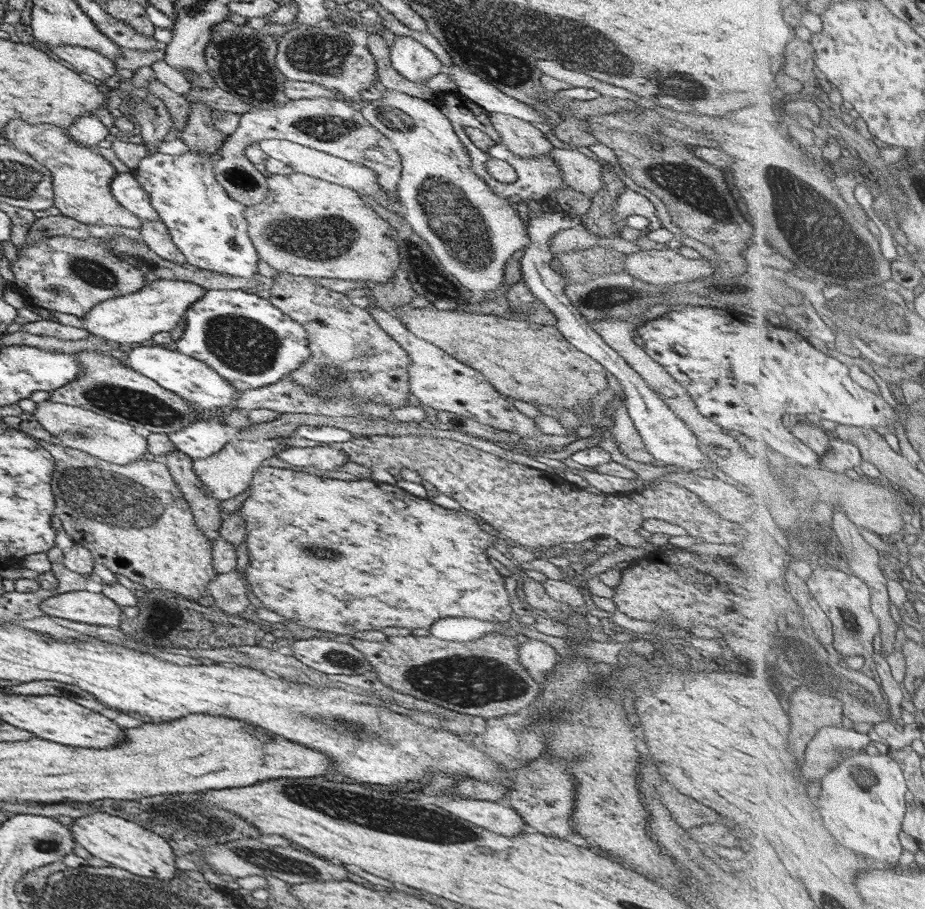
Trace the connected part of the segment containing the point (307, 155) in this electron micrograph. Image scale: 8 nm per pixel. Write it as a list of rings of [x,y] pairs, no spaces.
[[[261,139],[257,142],[257,144],[267,157],[281,161],[285,164],[285,166],[288,166],[294,172],[305,176],[312,176],[313,178],[318,178],[319,180],[326,180],[327,182],[331,182],[345,188],[350,188],[356,193],[358,192],[358,194],[371,196],[377,204],[381,204],[381,206],[391,212],[394,212],[397,216],[404,216],[404,206],[400,199],[390,201],[390,198],[388,197],[388,193],[395,192],[385,192],[376,181],[376,175],[373,174],[369,168],[361,166],[361,164],[347,162],[345,160],[324,154],[324,152],[289,142],[285,139]]]

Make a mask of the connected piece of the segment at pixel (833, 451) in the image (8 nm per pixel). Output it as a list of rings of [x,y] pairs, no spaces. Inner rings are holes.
[[[833,436],[830,447],[823,456],[820,456],[820,468],[825,468],[827,471],[833,471],[841,475],[843,472],[847,472],[849,468],[861,466],[863,461],[862,452],[857,445],[849,445],[847,442],[843,442]]]

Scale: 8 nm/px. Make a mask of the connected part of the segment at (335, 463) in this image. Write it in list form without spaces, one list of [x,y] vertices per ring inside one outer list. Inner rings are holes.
[[[335,445],[286,447],[274,454],[279,460],[297,468],[313,468],[321,472],[337,472],[346,463],[346,454]]]

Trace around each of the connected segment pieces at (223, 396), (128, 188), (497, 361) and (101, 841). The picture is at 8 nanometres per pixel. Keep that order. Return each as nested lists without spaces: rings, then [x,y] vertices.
[[[151,342],[130,346],[125,354],[127,357],[121,360],[125,366],[150,378],[161,388],[176,394],[188,402],[192,410],[196,410],[189,426],[167,434],[174,450],[182,452],[193,461],[215,454],[227,442],[227,434],[220,419],[220,410],[231,404],[232,394],[236,391],[227,379],[220,377],[210,366],[196,358],[165,349],[161,345],[153,345]]]
[[[117,174],[110,180],[110,193],[121,206],[131,211],[141,222],[159,219],[150,205],[148,194],[134,179],[134,175]]]
[[[403,306],[398,311],[399,316],[396,318],[411,334],[422,338],[429,344],[438,346],[461,364],[479,371],[497,392],[509,396],[513,400],[535,401],[545,406],[558,406],[569,412],[577,409],[577,404],[579,404],[579,412],[581,412],[581,404],[591,403],[591,399],[596,394],[603,392],[608,387],[605,377],[606,370],[601,364],[575,348],[555,326],[491,315],[453,312],[448,307],[438,306],[427,308]]]
[[[99,808],[99,811],[73,817],[73,822],[67,827],[75,844],[79,844],[91,856],[104,860],[110,866],[127,870],[138,877],[154,878],[159,881],[173,878],[177,878],[178,881],[180,878],[180,872],[173,863],[177,856],[174,856],[167,842],[134,822],[102,813],[102,809]]]

